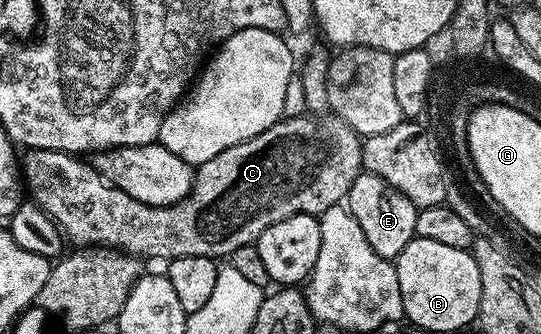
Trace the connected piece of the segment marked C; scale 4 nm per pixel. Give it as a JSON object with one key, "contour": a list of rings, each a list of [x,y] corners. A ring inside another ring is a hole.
{"contour":[[[330,113],[319,117],[287,116],[280,121],[274,122],[269,128],[265,128],[265,132],[261,132],[241,144],[233,144],[233,148],[225,148],[225,152],[217,152],[217,156],[213,156],[213,160],[202,162],[195,170],[191,193],[184,196],[177,204],[169,204],[168,206],[150,206],[141,200],[133,200],[133,196],[129,196],[129,192],[121,192],[121,188],[106,182],[96,172],[94,165],[90,161],[73,154],[67,154],[64,150],[27,150],[24,153],[24,158],[23,155],[21,158],[21,178],[25,183],[25,190],[29,195],[30,201],[38,205],[39,209],[43,210],[56,223],[62,233],[62,237],[68,243],[72,242],[72,247],[121,250],[124,254],[133,254],[143,260],[148,260],[147,258],[170,260],[181,256],[209,256],[219,260],[222,259],[222,254],[223,257],[229,256],[237,248],[258,242],[261,232],[265,232],[265,228],[269,228],[289,216],[297,216],[298,214],[318,216],[325,212],[325,208],[333,208],[340,205],[346,199],[349,188],[353,188],[353,180],[357,180],[357,176],[363,170],[363,143],[364,139],[361,135],[352,126],[345,124],[345,120],[341,120],[336,114]]]}

